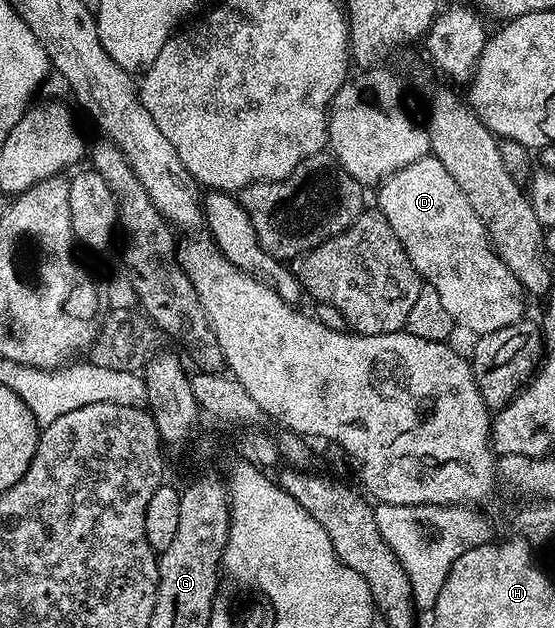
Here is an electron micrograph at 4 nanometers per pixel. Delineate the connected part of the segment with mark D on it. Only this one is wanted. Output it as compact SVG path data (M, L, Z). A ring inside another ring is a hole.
M434 157L421 161L413 161L413 165L405 165L397 173L378 184L379 203L377 209L393 225L393 233L397 233L397 241L405 249L412 265L419 270L419 274L426 286L437 289L437 297L445 305L449 317L453 317L456 328L464 327L472 331L472 336L488 335L497 329L505 329L509 325L520 322L523 315L523 286L509 273L509 269L495 255L495 250L487 239L485 225L481 225L481 217L473 213L473 205L469 205L465 193L461 193L457 181L445 173L445 165Z

